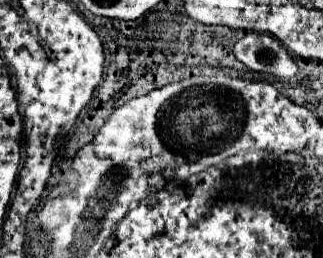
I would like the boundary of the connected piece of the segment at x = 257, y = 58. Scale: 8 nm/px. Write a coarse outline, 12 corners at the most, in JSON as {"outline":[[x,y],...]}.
{"outline":[[247,32],[233,54],[247,68],[293,78],[297,64],[279,40]]}

